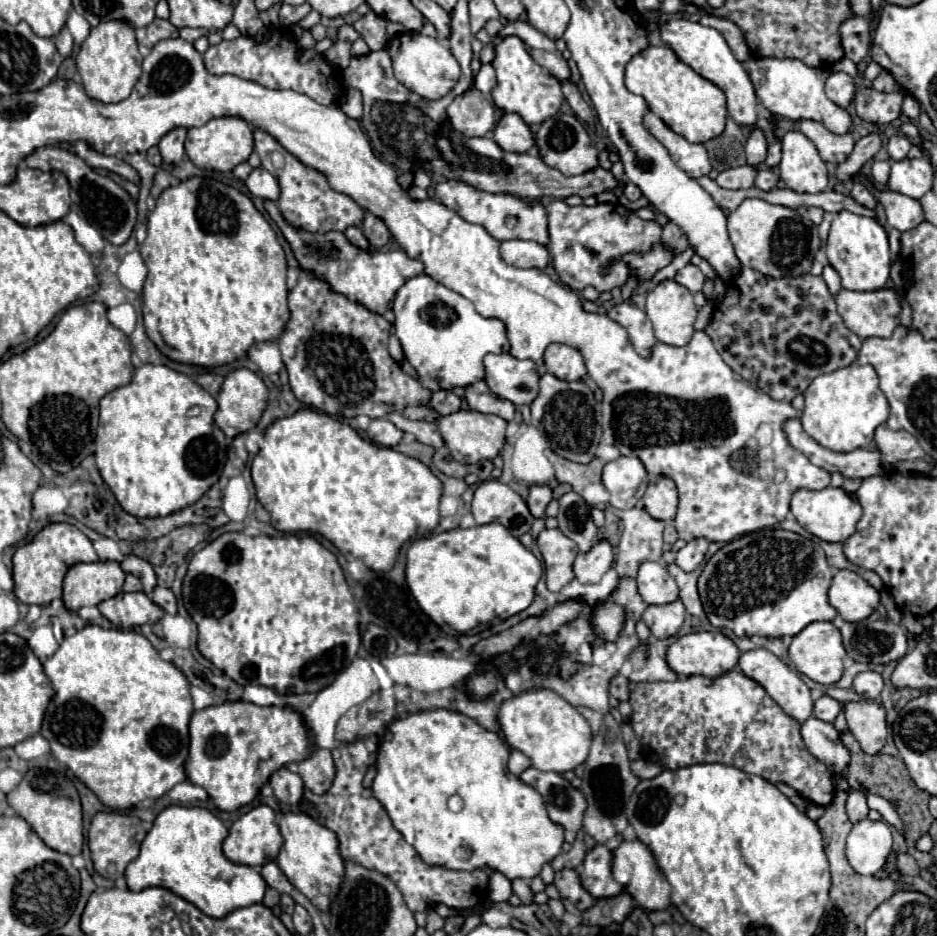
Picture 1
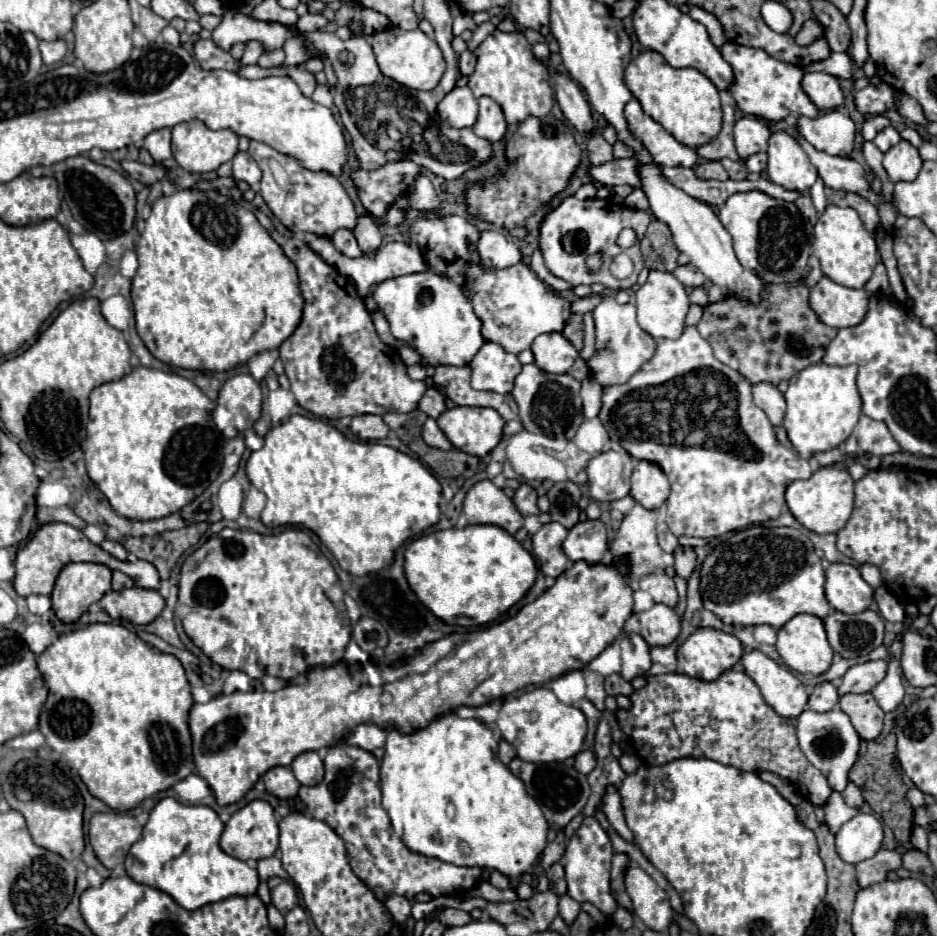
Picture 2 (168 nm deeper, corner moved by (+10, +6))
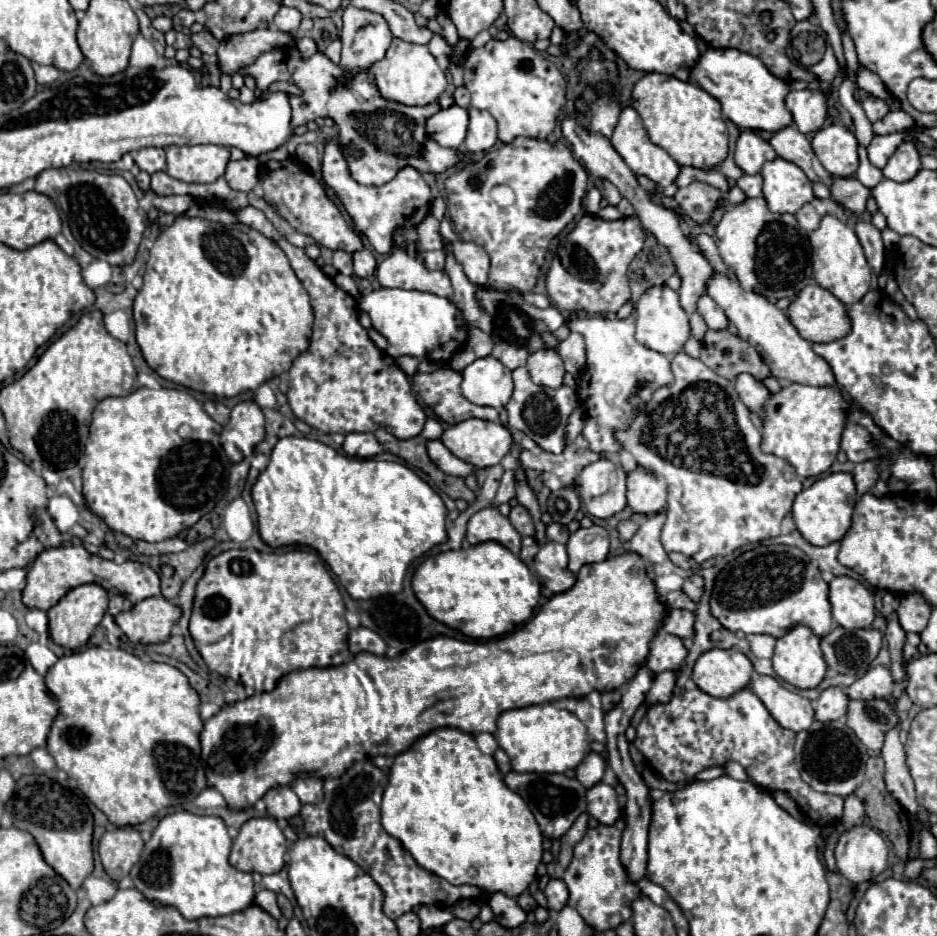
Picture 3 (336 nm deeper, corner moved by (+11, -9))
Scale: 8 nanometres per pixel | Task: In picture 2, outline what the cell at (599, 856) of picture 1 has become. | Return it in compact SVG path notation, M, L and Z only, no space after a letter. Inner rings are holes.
M585 817L581 827L575 831L571 837L567 849L565 849L567 865L565 865L565 877L567 877L567 887L569 895L579 901L579 903L593 903L599 911L611 915L619 905L611 895L609 889L609 873L611 873L611 857L613 857L613 847L609 841L607 831L597 823L595 817Z

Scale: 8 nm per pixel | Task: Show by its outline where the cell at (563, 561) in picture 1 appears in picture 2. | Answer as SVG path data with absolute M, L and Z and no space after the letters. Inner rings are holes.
M547 523L533 535L533 555L543 575L559 577L567 569L567 555L563 553L563 541L567 529L561 523Z

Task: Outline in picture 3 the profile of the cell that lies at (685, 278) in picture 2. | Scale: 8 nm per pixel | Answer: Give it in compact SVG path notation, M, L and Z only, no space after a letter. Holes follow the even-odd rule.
M708 294L700 296L696 312L706 320L708 328L720 330L720 328L726 328L726 324L728 324L728 318L726 318L724 310L722 310L722 308L720 308L720 306L718 306L718 304L708 296Z

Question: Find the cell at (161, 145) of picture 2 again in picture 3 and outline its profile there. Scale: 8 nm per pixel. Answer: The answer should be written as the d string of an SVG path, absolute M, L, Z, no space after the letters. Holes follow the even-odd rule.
M142 148L134 154L134 162L140 170L146 170L148 174L166 170L166 152L164 148Z

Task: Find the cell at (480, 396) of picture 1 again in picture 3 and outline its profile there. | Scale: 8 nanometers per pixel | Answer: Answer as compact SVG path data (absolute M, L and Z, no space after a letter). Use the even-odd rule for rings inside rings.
M438 368L430 374L418 372L412 380L414 392L422 398L422 402L444 422L458 424L468 418L480 420L498 420L498 410L476 406L464 400L460 392L462 376L452 368Z

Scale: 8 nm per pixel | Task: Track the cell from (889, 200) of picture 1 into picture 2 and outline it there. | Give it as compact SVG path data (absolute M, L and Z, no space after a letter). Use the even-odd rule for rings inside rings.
M791 125L789 131L799 141L803 151L811 159L811 163L817 167L817 171L819 171L819 175L821 175L821 179L825 181L827 187L849 191L849 193L857 193L857 195L869 199L873 205L879 205L881 195L875 195L871 191L871 187L869 187L867 179L865 179L865 171L857 161L845 159L845 157L833 157L829 153L817 151L809 141L805 141L801 137L801 133L797 131L797 125Z

